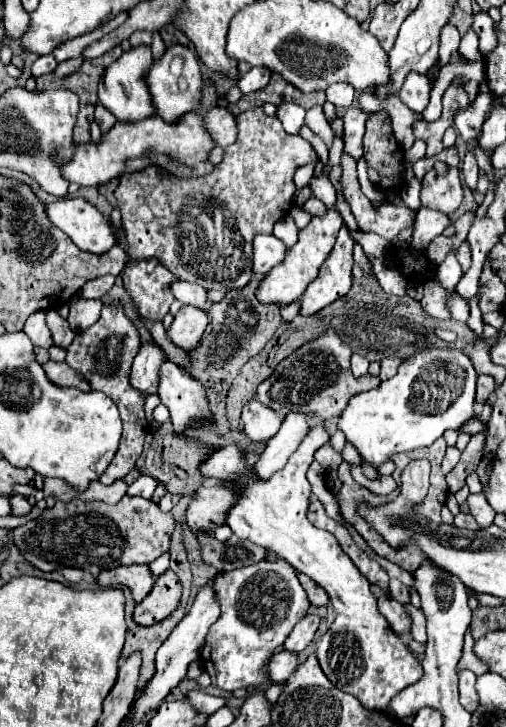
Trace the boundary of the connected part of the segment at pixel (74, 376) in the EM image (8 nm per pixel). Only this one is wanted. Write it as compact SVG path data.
M49 360L47 364L43 364L43 370L47 372L47 378L51 382L55 382L57 386L75 386L75 388L79 388L83 392L91 390L89 384L87 384L87 380L81 374L73 372L65 362L53 362L53 360Z

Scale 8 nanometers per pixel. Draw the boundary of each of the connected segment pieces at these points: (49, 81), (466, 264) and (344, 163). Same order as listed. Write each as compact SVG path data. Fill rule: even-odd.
M121 46L111 48L107 54L85 60L81 68L67 76L67 78L57 78L51 74L43 74L37 78L37 90L73 90L79 96L79 114L73 126L73 140L77 142L87 142L89 140L89 122L93 116L93 108L97 104L97 82L101 80L101 74L105 68L115 62L123 54Z
M463 242L459 248L457 248L457 260L461 264L463 270L469 270L471 268L471 250L469 250L469 244Z
M347 152L341 154L341 178L339 178L339 184L341 184L341 192L345 196L345 202L349 204L349 208L353 212L353 216L355 216L357 226L359 226L361 232L377 232L389 244L393 244L397 240L399 232L405 230L405 228L409 228L415 222L415 218L417 218L417 212L409 210L405 206L405 202L389 204L387 200L383 200L379 206L373 206L373 202L361 192L361 186L359 186L359 180L357 180L357 160L351 154L347 154Z

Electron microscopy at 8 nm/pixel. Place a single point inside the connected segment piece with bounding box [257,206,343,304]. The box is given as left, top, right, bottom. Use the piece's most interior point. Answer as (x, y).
(287, 281)

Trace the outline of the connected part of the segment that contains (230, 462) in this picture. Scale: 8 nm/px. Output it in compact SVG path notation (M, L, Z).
M321 426L311 428L297 454L293 454L287 466L269 480L263 480L255 474L247 452L233 442L215 448L215 452L211 452L207 460L201 462L199 470L205 478L233 488L235 504L229 510L225 522L231 526L237 538L249 540L263 548L273 548L297 572L307 574L313 582L327 590L337 618L329 632L325 632L325 636L317 642L319 664L325 676L337 688L357 696L365 708L385 710L397 692L423 676L423 668L417 656L391 630L387 618L377 608L377 598L369 588L369 580L363 578L357 566L353 566L353 560L341 550L341 546L337 546L333 534L315 528L307 520L311 484L305 474L313 462L315 450L321 448L327 440L329 434Z

